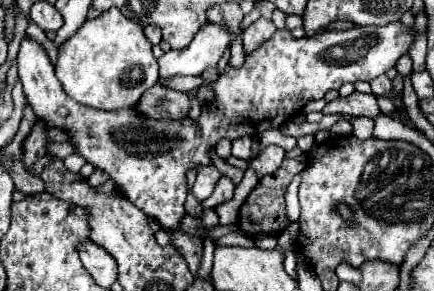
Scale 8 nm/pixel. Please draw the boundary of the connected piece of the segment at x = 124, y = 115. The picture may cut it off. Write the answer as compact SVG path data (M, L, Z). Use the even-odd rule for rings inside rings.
M401 22L387 24L383 28L373 26L355 26L345 32L321 32L309 38L293 38L289 30L277 30L265 44L261 44L251 54L245 54L245 62L241 68L225 66L223 74L211 84L211 90L215 92L213 102L207 102L201 106L201 116L197 122L193 122L189 116L173 122L173 120L151 120L139 114L137 108L123 108L117 112L101 112L95 108L87 108L83 104L77 104L69 96L65 96L61 82L57 80L53 72L53 64L47 56L47 52L29 36L23 38L21 50L17 56L19 62L19 78L23 82L23 90L27 96L27 102L31 104L35 116L39 122L45 122L51 128L65 130L71 136L71 144L75 146L75 152L81 154L89 164L95 168L105 170L111 180L117 184L119 192L127 196L137 208L141 208L147 216L155 218L161 228L165 230L177 230L181 226L183 216L187 214L183 204L187 198L187 172L197 170L203 166L211 166L211 150L217 146L219 140L237 140L241 136L255 136L257 132L265 132L269 128L279 128L283 122L293 118L303 110L303 106L311 100L321 100L329 90L339 90L347 82L371 82L373 78L385 74L395 62L409 50L409 46L415 40L415 28L405 28Z

